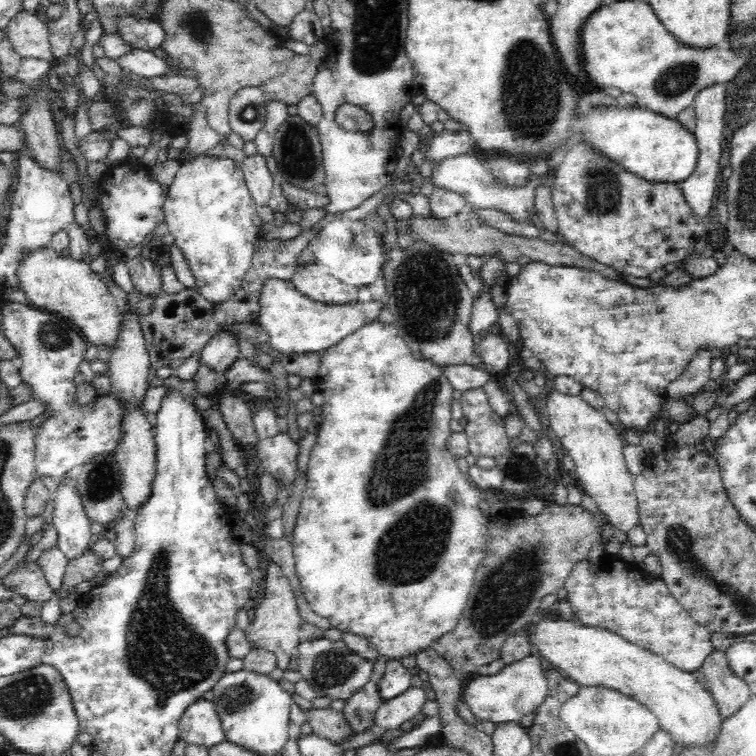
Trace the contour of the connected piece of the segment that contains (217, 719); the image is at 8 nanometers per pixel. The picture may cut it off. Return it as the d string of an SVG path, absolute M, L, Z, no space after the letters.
M199 698L182 714L179 728L179 739L188 746L214 747L225 742L225 730L222 729L221 715L212 701Z

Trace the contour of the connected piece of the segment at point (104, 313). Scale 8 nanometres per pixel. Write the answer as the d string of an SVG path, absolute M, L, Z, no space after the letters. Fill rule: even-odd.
M36 247L20 255L15 277L18 278L19 288L25 292L30 305L70 318L90 345L102 345L111 350L115 347L121 325L122 307L110 294L101 274L93 272L84 260L63 257L51 247Z

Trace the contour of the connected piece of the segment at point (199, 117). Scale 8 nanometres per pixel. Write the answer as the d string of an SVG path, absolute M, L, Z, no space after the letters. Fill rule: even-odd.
M202 103L195 104L196 112L190 122L190 131L185 136L188 138L188 146L183 151L181 158L198 158L198 156L209 156L210 150L223 141L223 137L215 132L208 119L206 119L206 108Z

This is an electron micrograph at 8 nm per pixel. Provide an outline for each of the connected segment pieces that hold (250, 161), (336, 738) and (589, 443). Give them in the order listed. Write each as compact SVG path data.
M262 154L248 156L244 158L240 168L255 204L260 207L268 205L272 195L273 182L265 157Z
M330 706L310 709L306 712L306 720L312 726L314 735L327 738L333 743L342 742L344 738L350 738L354 734L354 729L348 725L342 712Z
M552 390L547 393L546 406L550 428L568 450L576 464L580 488L592 496L597 507L620 532L630 532L639 524L638 499L635 493L635 475L630 473L623 448L626 445L619 427L606 421L600 410L592 408L580 395L568 395Z

